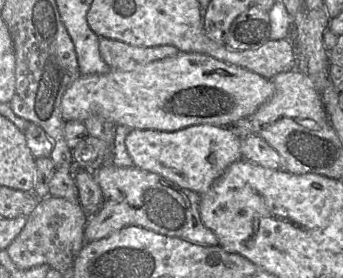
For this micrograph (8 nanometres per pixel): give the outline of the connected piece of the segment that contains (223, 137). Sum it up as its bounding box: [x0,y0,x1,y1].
[125,125,242,193]

